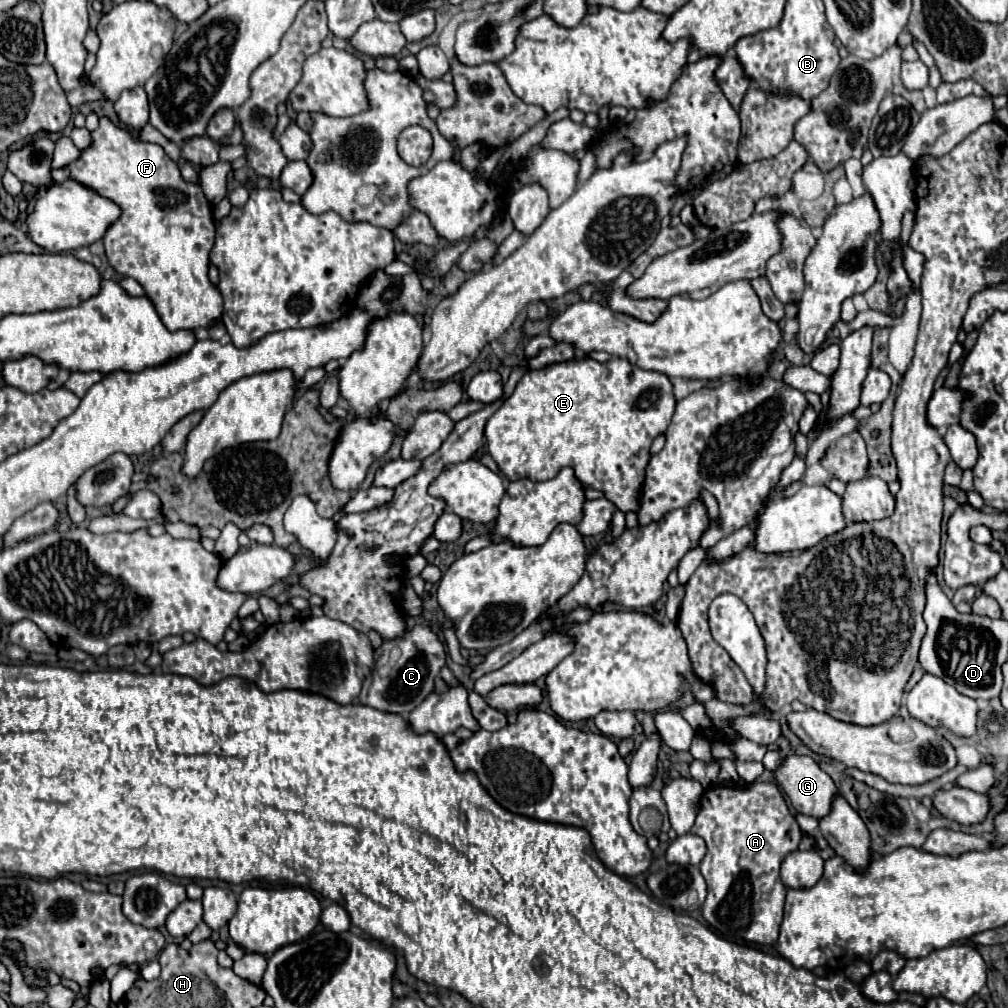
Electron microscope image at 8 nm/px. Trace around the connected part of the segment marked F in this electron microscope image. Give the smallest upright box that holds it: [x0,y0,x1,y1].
[68,117,222,331]

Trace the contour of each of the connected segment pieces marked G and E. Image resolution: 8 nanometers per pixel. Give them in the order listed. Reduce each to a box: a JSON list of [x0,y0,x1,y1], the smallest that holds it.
[[772,755,836,817],[484,357,676,513]]

